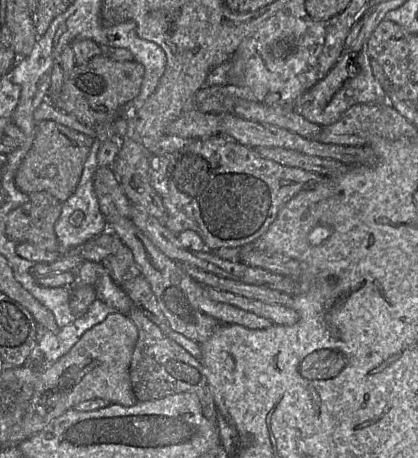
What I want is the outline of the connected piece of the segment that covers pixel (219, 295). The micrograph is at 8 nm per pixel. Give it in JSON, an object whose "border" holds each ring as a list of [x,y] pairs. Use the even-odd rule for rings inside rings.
{"border":[[[204,286],[207,296],[216,302],[229,304],[269,319],[273,324],[291,326],[299,321],[299,314],[292,308],[279,304],[268,304],[259,300],[248,299],[227,291]]]}

